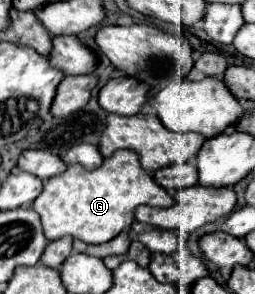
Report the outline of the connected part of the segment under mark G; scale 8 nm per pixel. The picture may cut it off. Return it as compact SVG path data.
M117 150L111 158L107 158L95 170L83 170L83 168L79 168L79 164L71 164L63 174L53 176L47 182L43 182L43 192L35 198L33 210L41 218L43 234L47 236L47 240L73 236L87 244L103 244L107 240L113 240L115 236L119 236L125 228L129 228L133 224L133 220L135 220L133 212L139 204L167 208L173 204L173 196L165 188L159 188L159 184L155 184L155 180L151 178L151 174L143 172L139 158L135 158L135 152Z

